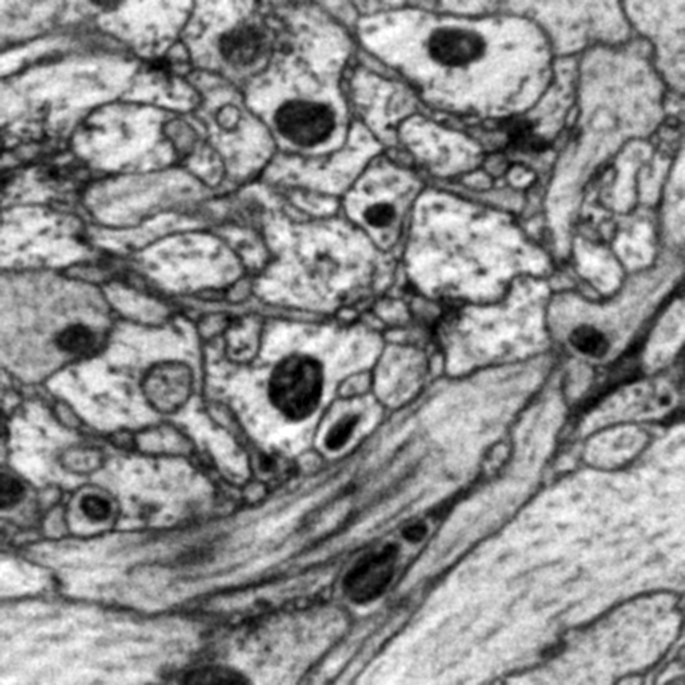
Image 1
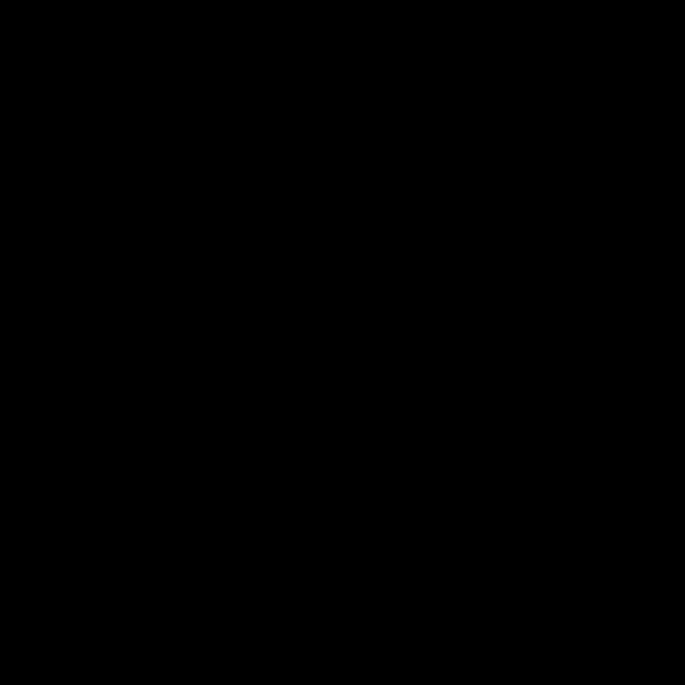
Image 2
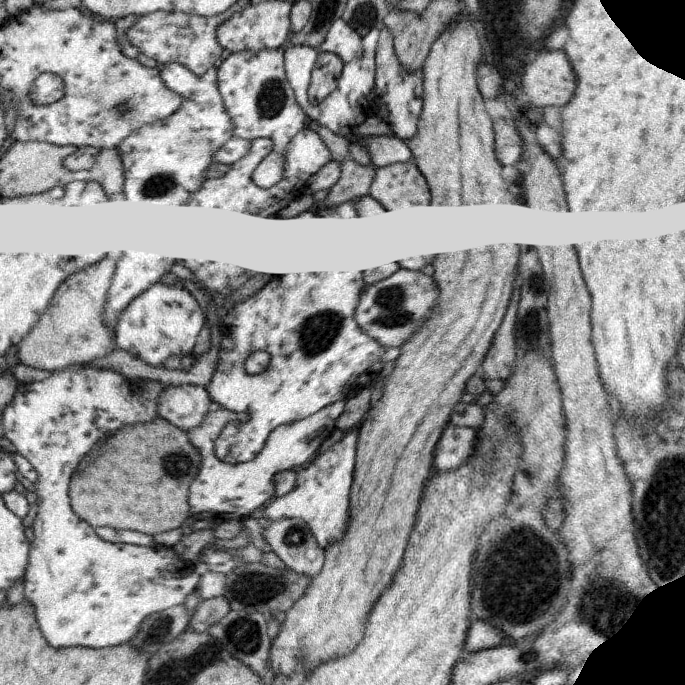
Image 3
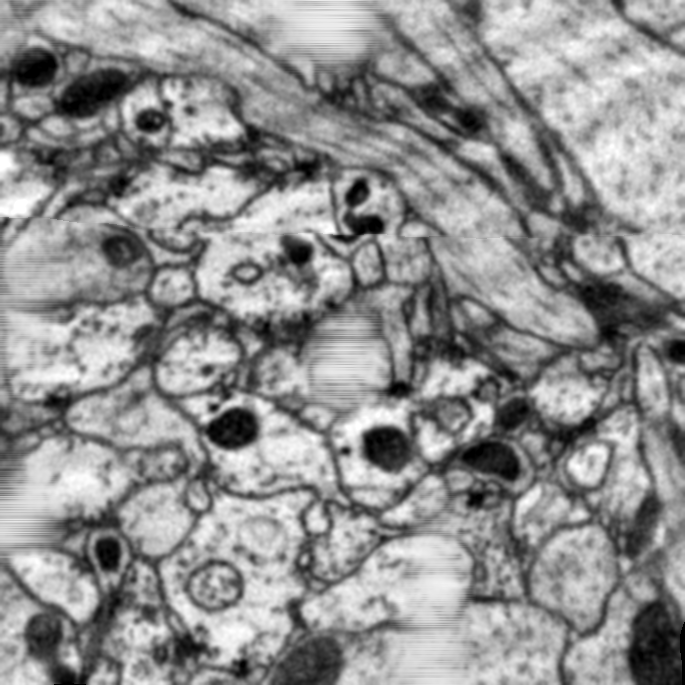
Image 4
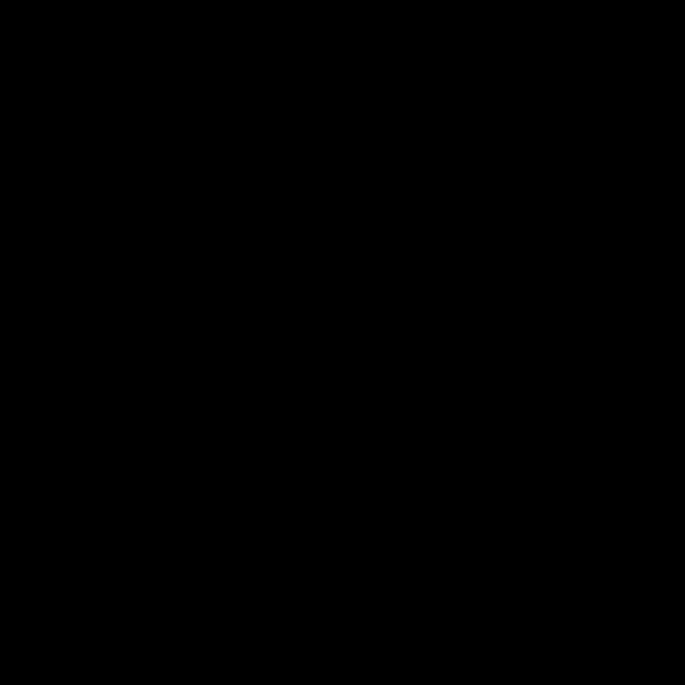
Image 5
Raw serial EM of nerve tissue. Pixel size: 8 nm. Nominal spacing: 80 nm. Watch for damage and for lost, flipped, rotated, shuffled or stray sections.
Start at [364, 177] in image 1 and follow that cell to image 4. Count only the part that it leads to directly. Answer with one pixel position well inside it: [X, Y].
[382, 468]

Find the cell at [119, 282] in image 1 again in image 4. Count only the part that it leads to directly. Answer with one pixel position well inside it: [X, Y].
[173, 286]

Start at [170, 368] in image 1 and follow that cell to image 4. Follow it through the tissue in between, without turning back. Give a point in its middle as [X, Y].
[295, 223]

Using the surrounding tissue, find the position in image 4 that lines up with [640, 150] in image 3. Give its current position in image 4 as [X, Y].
[646, 108]

